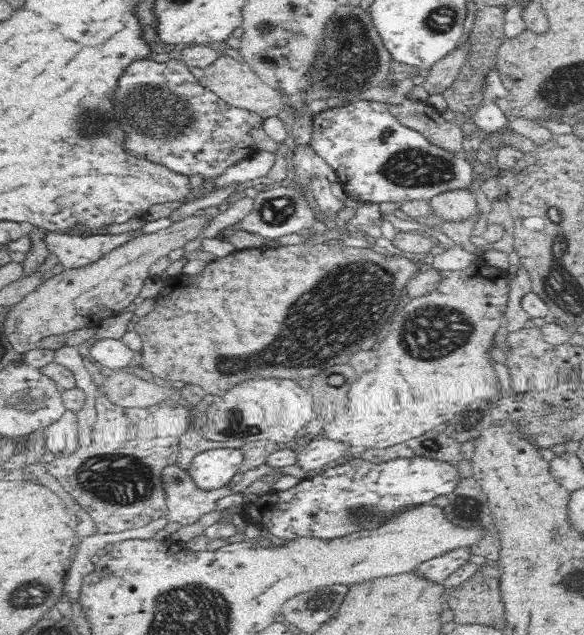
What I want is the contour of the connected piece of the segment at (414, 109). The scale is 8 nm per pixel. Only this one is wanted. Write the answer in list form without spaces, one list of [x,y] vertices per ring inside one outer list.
[[[411,95],[405,99],[403,105],[386,104],[388,110],[397,116],[399,122],[409,127],[422,132],[427,141],[431,141],[433,145],[453,151],[453,153],[462,153],[462,141],[464,133],[453,123],[445,120],[441,113],[432,107],[427,102],[415,100]]]

